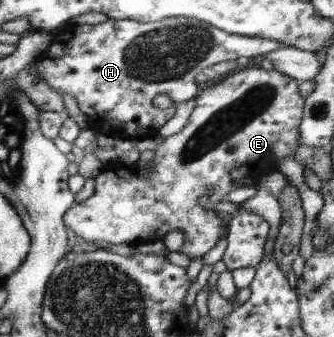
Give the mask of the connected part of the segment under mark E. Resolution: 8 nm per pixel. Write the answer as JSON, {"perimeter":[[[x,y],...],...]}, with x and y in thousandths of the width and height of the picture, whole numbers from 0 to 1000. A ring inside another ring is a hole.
{"perimeter":[[[734,196],[722,202],[713,214],[692,220],[671,237],[638,249],[635,255],[602,258],[596,279],[587,285],[590,300],[563,362],[551,371],[551,380],[539,386],[539,395],[491,407],[485,427],[461,448],[461,493],[449,496],[443,510],[443,531],[422,531],[416,516],[407,516],[404,493],[383,496],[368,484],[344,481],[332,493],[317,496],[299,516],[281,522],[287,534],[287,570],[269,588],[257,588],[251,599],[225,599],[213,623],[201,629],[198,638],[198,668],[213,680],[228,703],[246,706],[257,715],[281,712],[314,712],[329,724],[407,724],[419,727],[425,721],[449,715],[473,715],[497,706],[503,694],[515,685],[536,682],[551,685],[557,694],[557,715],[548,736],[533,742],[533,748],[560,754],[572,772],[581,766],[608,766],[617,748],[635,742],[647,721],[677,697],[677,677],[668,668],[668,653],[653,647],[653,629],[641,635],[644,623],[611,623],[605,611],[593,611],[593,588],[599,582],[617,582],[623,576],[623,591],[632,602],[653,602],[668,593],[671,582],[689,567],[704,564],[698,543],[707,543],[725,531],[746,528],[760,534],[766,543],[778,534],[787,519],[820,513],[832,507],[832,484],[847,469],[883,469],[886,463],[886,433],[892,433],[895,412],[895,368],[907,350],[907,338],[916,318],[916,291],[895,273],[895,240],[883,231],[856,226],[844,214],[832,214],[826,205],[808,211],[784,205],[784,199],[751,199]]]}

